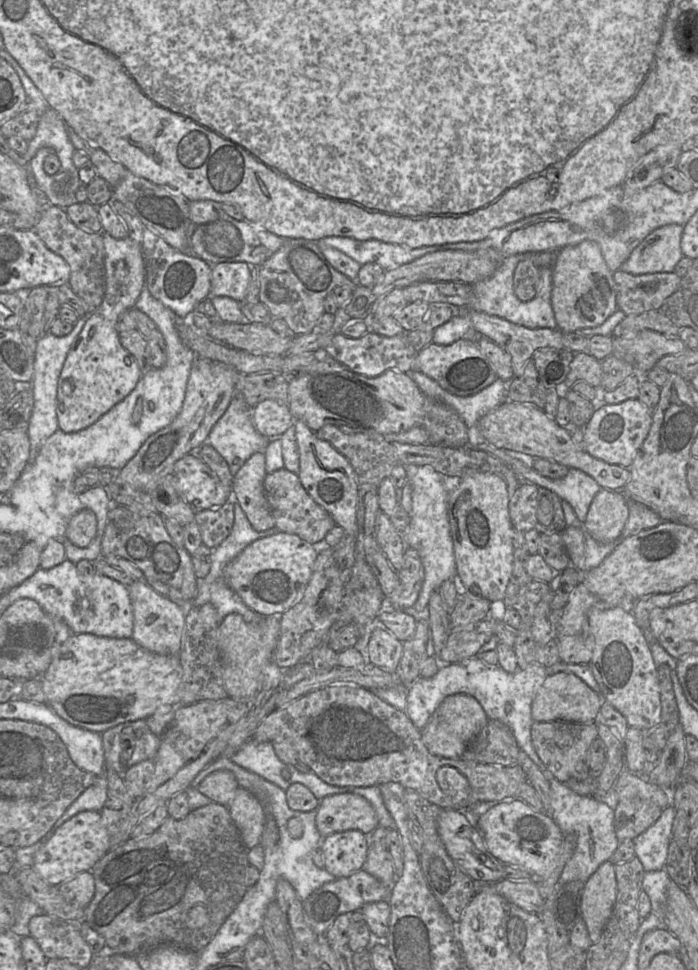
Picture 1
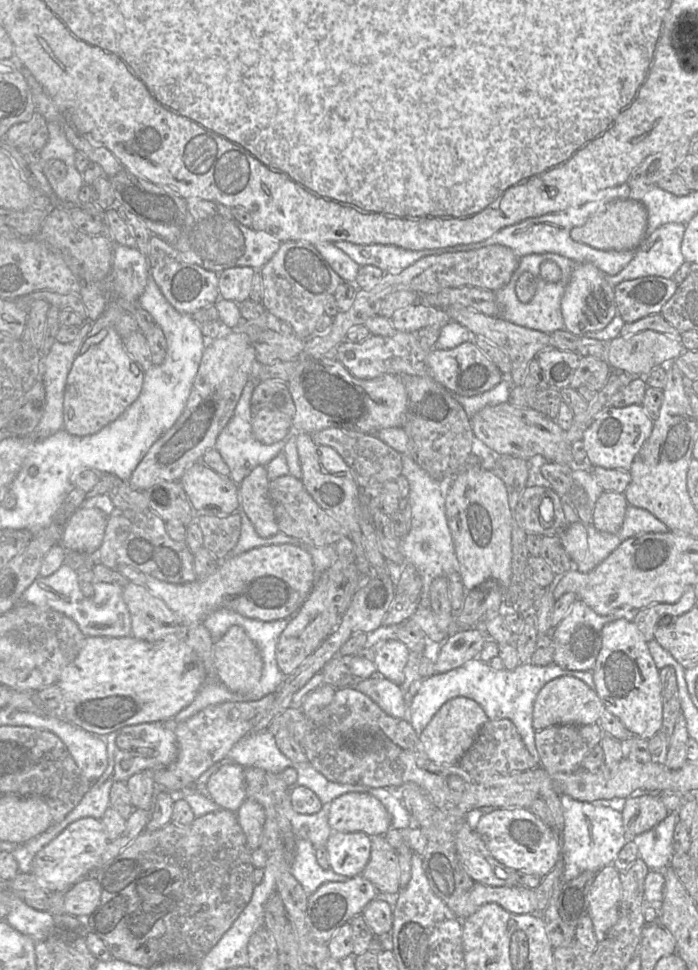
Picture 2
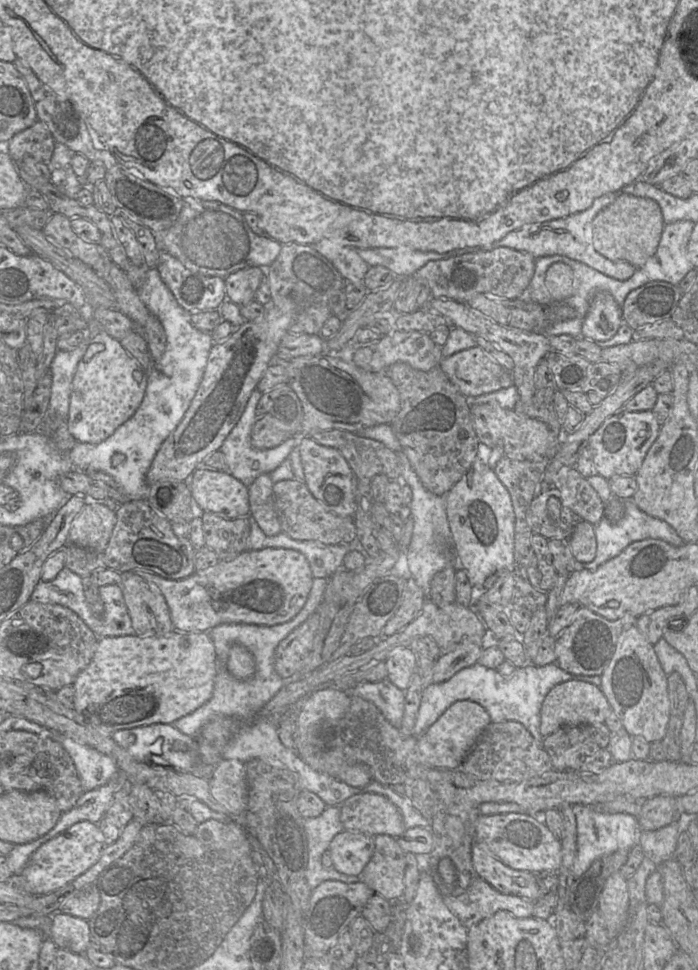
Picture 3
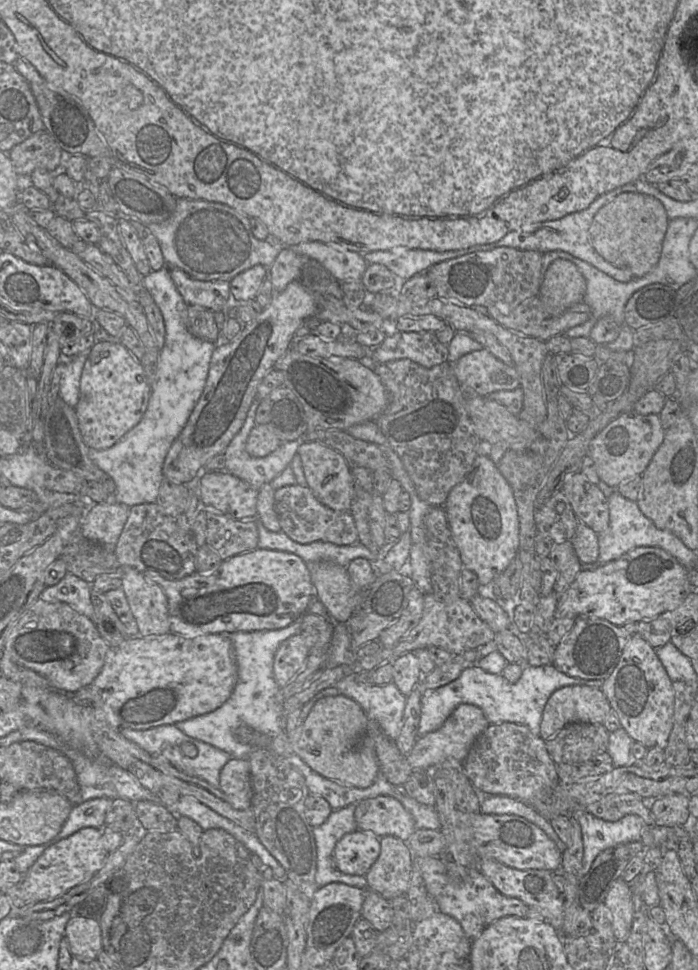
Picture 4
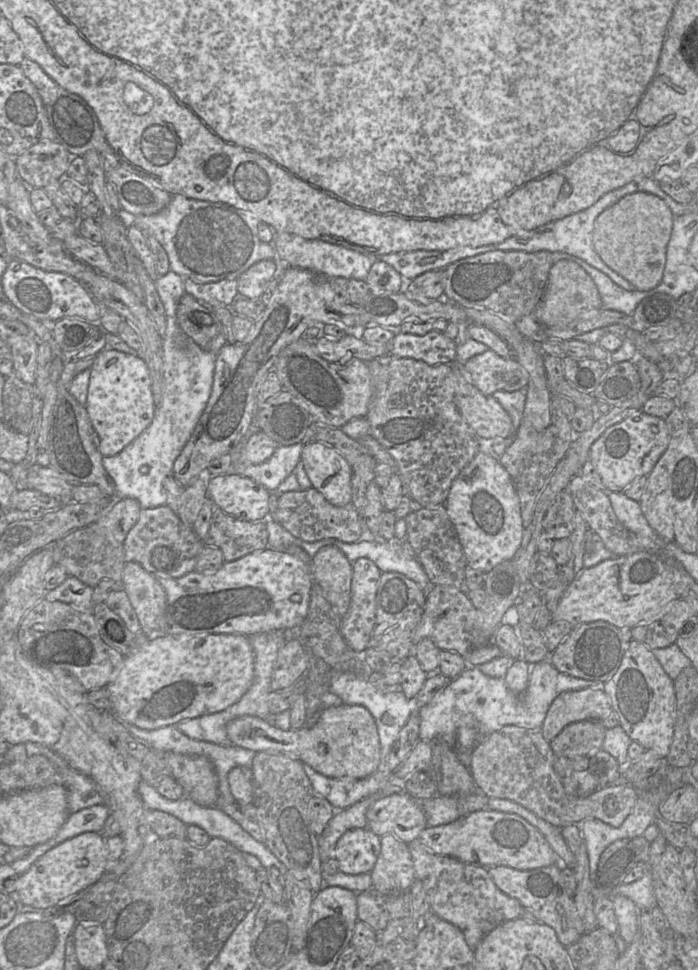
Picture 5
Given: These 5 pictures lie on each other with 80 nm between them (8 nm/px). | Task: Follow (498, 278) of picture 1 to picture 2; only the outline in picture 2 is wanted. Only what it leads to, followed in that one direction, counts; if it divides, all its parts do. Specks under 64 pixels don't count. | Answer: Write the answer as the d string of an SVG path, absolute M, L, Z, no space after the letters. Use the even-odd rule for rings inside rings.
M552 252L534 253L520 257L518 267L509 282L495 292L495 298L500 306L500 316L514 324L548 334L564 329L561 299L574 267L575 262L572 259ZM546 261L555 262L561 269L561 279L558 282L550 283L540 277L540 267ZM524 272L530 272L538 278L536 293L529 302L521 302L515 292L516 282Z

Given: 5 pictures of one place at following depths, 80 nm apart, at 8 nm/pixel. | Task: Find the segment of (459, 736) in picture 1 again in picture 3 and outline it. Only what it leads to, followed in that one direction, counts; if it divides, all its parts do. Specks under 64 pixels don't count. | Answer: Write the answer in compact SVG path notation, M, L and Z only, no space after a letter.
M471 700L456 701L417 738L417 761L440 770L460 769L479 735L491 722L489 714L479 703Z

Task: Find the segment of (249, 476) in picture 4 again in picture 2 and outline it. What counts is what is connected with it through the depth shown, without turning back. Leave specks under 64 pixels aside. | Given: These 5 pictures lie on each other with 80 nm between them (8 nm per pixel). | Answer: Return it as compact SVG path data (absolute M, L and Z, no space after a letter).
M250 376L241 393L232 418L218 435L214 446L229 467L231 480L237 485L240 485L256 466L266 466L285 446L285 440L265 445L257 441L253 436L251 396L254 388L259 382L259 380L252 379Z

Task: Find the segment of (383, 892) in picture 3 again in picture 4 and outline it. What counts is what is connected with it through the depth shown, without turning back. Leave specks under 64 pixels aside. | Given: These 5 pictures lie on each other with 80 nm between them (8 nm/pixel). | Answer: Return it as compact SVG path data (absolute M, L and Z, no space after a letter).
M385 835L379 838L380 854L367 872L367 889L387 900L406 895L409 889L413 853L406 842Z

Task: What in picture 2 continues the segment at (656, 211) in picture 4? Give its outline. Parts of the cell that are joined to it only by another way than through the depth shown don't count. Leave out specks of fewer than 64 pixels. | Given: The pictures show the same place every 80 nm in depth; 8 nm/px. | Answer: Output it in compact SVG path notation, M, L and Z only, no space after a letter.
M617 199L602 211L594 214L584 225L574 227L570 235L573 240L599 250L635 250L647 236L647 210L633 199Z

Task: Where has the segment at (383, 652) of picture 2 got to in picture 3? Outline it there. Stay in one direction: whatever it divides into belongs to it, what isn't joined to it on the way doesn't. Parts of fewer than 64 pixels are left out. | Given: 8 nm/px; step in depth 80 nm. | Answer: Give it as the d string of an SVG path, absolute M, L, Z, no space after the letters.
M397 647L384 662L388 671L387 679L405 692L412 674L417 670L417 655L410 647Z

